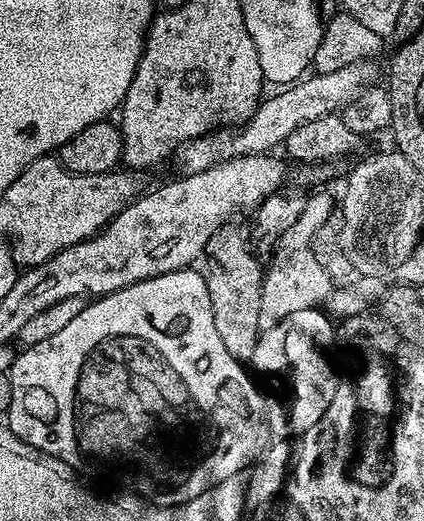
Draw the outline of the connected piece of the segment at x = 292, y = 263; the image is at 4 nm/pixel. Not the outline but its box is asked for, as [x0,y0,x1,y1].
[258,192,334,332]

